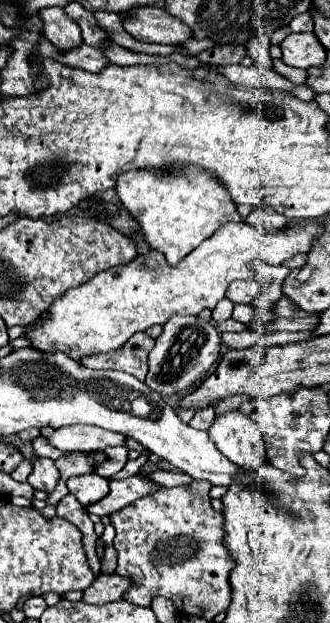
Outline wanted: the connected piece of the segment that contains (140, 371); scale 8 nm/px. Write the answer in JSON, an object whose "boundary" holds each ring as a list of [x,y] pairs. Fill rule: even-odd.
{"boundary":[[[133,334],[127,344],[123,344],[117,350],[111,352],[101,352],[101,354],[91,354],[83,356],[81,364],[87,368],[111,368],[111,370],[123,370],[137,380],[145,380],[147,376],[147,354],[151,352],[155,340],[145,334]]]}

